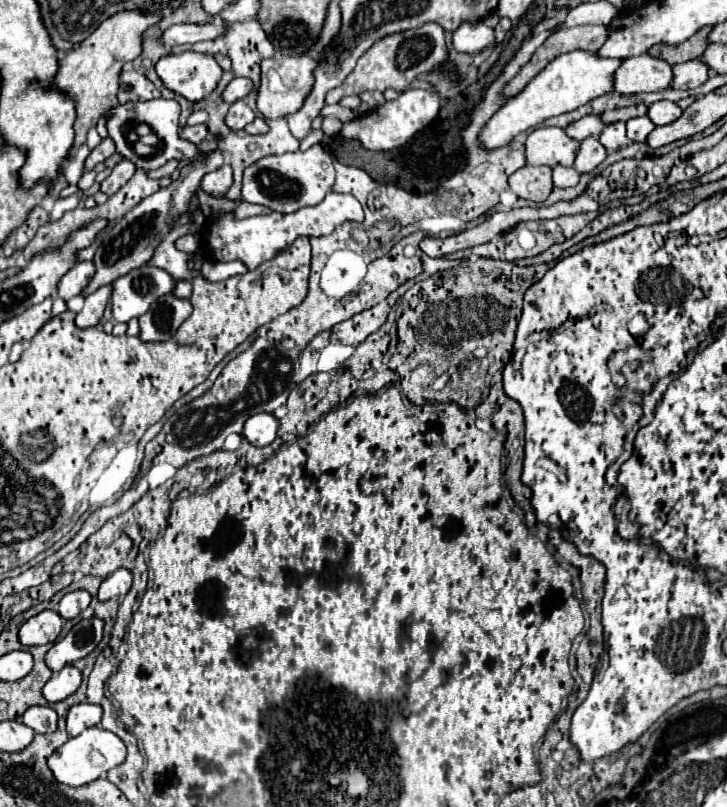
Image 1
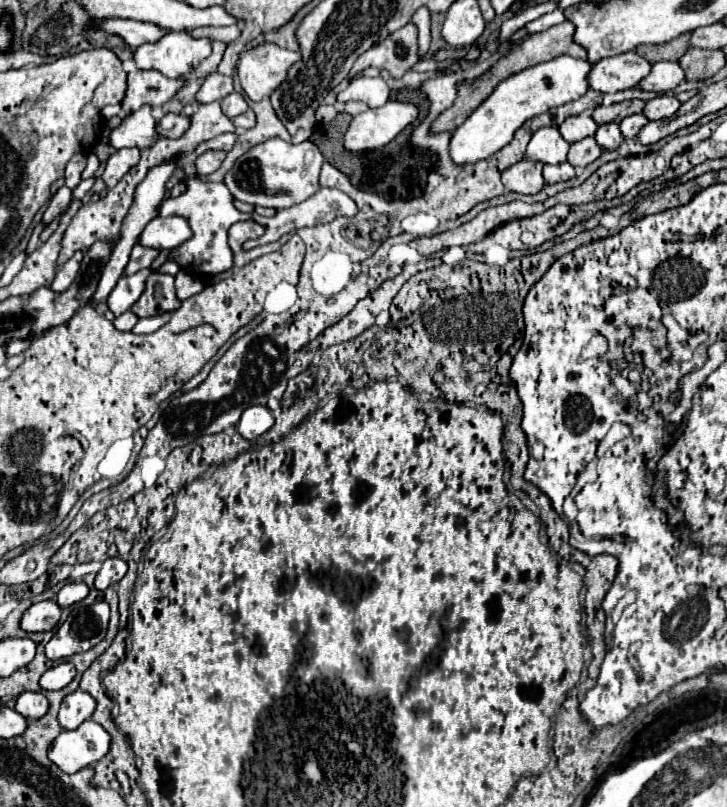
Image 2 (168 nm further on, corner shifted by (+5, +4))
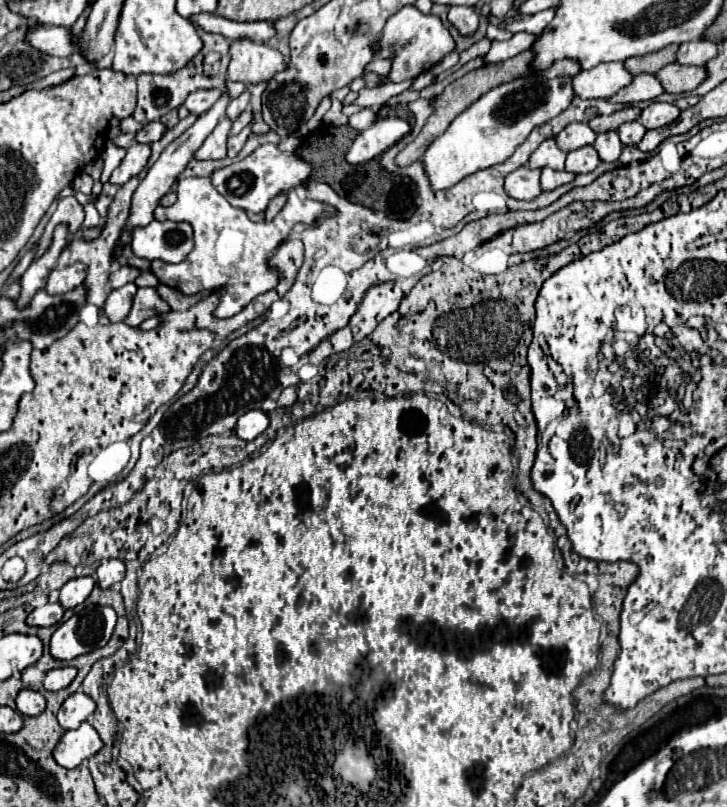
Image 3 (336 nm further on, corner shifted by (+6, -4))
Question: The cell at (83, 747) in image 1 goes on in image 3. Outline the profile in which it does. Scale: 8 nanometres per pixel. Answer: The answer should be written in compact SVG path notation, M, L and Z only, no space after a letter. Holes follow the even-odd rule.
M84 721L78 729L64 731L62 739L54 747L54 759L58 761L58 765L72 769L78 767L82 761L90 759L100 749L102 749L102 739L98 731L88 721Z

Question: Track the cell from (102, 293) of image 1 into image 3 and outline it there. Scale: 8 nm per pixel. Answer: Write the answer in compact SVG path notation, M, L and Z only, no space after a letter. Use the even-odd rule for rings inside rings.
M224 91L222 93L222 97L206 111L206 113L202 113L198 119L196 119L196 123L192 125L192 127L188 127L178 139L174 139L164 151L162 151L162 155L160 155L160 159L150 167L150 171L148 171L148 175L146 175L146 179L142 181L142 185L138 187L138 193L134 195L134 201L132 201L132 211L130 211L130 217L128 217L128 223L126 223L126 231L132 231L134 229L134 225L148 225L152 219L154 219L154 207L158 205L158 201L160 201L160 197L162 195L166 195L166 191L170 191L170 187L172 187L172 183L176 181L176 177L186 169L186 165L188 165L188 161L194 157L194 153L198 151L198 147L202 145L202 141L212 133L212 129L218 125L218 121L226 115L226 107L228 107L228 103L230 103L230 95Z

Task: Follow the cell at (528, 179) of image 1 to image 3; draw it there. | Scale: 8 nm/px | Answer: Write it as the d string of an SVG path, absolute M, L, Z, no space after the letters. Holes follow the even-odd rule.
M520 167L520 169L512 171L506 177L504 189L514 199L536 199L542 193L542 189L540 189L540 169Z

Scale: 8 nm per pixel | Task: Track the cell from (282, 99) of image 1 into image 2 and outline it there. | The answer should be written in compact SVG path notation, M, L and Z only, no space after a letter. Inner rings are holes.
M265 43L257 49L245 51L237 63L245 95L255 103L271 97L271 93L279 89L281 83L287 79L289 67L299 59L299 51L281 49L273 43Z

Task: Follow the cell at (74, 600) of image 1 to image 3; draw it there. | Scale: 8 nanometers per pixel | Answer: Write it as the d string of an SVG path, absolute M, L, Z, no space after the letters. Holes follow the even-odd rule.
M74 577L70 579L62 589L60 589L60 603L64 609L72 609L80 603L84 603L84 599L92 593L94 587L94 579L92 577Z

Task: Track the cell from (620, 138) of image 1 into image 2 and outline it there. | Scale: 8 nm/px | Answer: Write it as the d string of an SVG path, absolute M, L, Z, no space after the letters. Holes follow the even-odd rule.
M605 123L605 125L601 125L601 127L597 129L595 139L599 141L599 145L601 145L603 149L615 149L615 147L621 145L623 135L621 135L617 123Z

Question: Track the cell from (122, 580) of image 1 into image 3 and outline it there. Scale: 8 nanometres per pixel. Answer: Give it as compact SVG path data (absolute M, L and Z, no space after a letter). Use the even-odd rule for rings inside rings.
M106 559L106 561L102 561L102 565L96 571L98 585L102 589L108 589L108 587L120 583L124 579L124 573L126 573L126 567L120 559Z

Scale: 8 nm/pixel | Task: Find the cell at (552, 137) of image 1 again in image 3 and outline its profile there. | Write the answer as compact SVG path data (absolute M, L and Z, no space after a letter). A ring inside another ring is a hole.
M546 139L532 155L528 161L530 169L542 169L542 167L550 167L554 171L562 171L564 169L564 159L566 153L558 149L554 139Z

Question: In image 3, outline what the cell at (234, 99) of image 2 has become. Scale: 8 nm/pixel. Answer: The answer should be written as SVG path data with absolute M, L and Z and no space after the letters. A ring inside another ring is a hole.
M244 91L240 97L236 97L236 99L230 101L230 105L228 105L228 109L226 109L226 115L234 121L242 111L248 109L248 105L250 105L250 93Z

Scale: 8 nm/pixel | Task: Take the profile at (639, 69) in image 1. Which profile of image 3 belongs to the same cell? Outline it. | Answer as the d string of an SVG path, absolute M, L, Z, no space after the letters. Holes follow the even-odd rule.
M600 63L572 77L574 93L580 99L610 99L632 81L622 63Z

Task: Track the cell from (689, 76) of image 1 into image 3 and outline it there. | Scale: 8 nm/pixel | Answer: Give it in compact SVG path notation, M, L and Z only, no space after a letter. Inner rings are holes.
M642 73L642 75L634 77L628 87L624 87L616 95L612 95L608 101L630 105L630 103L640 103L640 101L654 101L660 93L664 93L660 81L654 75Z

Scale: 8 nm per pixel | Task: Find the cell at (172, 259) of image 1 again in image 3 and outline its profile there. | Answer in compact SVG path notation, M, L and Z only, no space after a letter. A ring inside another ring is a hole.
M118 267L112 275L110 275L110 287L112 289L118 289L118 287L122 287L122 285L126 285L126 283L132 283L136 277L140 275L140 271L138 269L134 269L134 267Z

